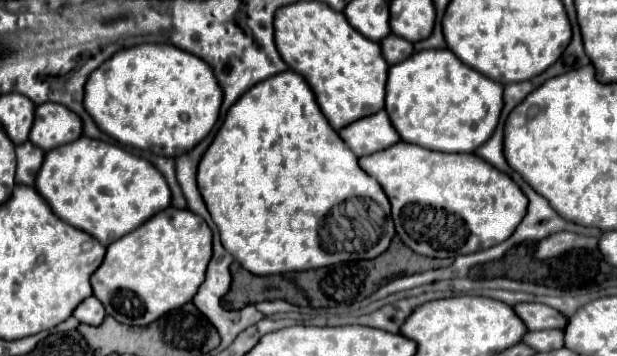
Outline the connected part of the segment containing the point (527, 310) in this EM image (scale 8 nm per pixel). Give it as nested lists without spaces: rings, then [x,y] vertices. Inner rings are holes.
[[[518,303],[512,307],[514,313],[524,321],[528,331],[538,329],[564,329],[566,317],[558,315],[556,309],[542,303]]]

